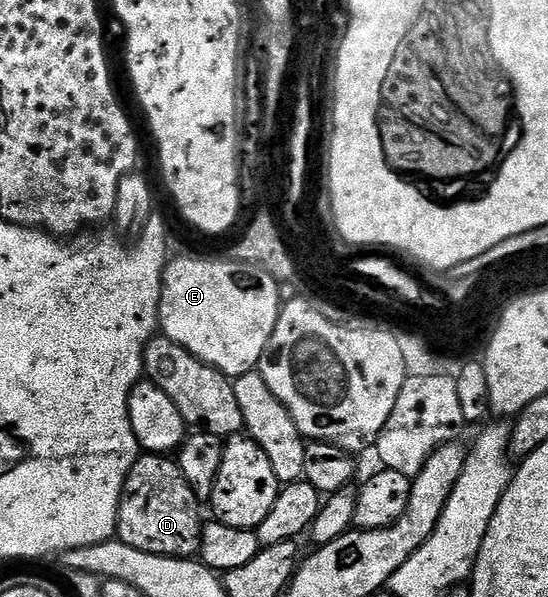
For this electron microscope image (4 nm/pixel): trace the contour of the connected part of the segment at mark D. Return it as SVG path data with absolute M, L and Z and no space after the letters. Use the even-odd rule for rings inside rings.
M140 454L131 467L119 502L118 542L133 545L141 553L174 555L176 559L198 556L203 542L205 518L201 500L195 496L178 462L167 455Z

